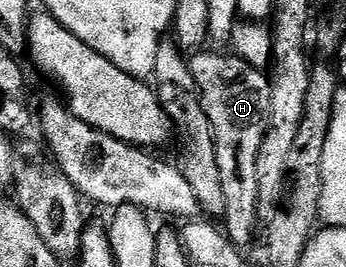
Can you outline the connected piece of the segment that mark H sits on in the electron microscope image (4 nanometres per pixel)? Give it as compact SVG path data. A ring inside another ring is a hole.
M202 49L197 53L191 54L188 62L192 77L198 86L198 95L202 99L203 111L207 114L214 133L216 165L219 166L220 180L223 182L222 190L224 191L225 204L227 206L224 218L224 224L226 224L224 231L231 246L238 250L246 251L252 243L254 230L260 226L258 218L257 161L259 160L261 145L264 143L266 130L270 123L272 89L265 70L254 67L235 53L221 55L218 52L221 50L206 50Z

